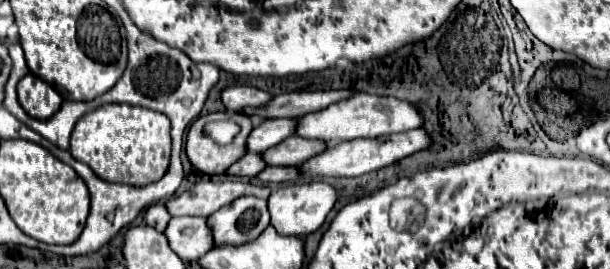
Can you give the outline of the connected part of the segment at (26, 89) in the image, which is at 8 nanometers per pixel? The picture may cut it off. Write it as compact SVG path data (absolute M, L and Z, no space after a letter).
M28 74L18 82L18 100L24 112L38 120L52 118L52 114L56 114L62 106L58 90L34 74Z

